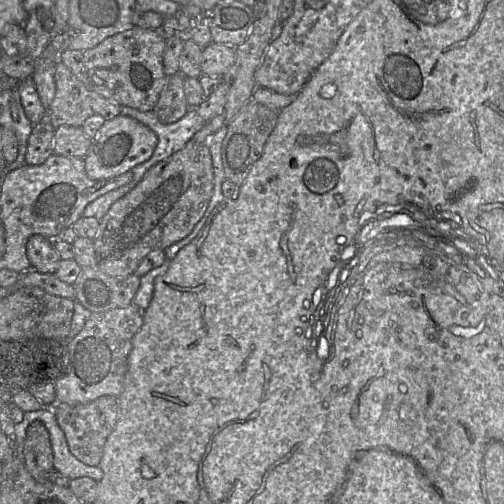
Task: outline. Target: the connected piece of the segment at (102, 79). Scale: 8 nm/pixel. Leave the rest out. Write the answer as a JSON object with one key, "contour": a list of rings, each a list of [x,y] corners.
{"contour":[[[132,26],[83,51],[90,90],[123,107],[153,110],[167,77],[163,70],[165,46],[166,40],[155,29]]]}

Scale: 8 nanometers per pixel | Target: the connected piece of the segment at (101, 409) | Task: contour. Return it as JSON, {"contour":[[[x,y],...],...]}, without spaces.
{"contour":[[[106,395],[86,404],[56,403],[52,408],[71,453],[88,466],[99,466],[105,442],[118,420],[118,398]]]}

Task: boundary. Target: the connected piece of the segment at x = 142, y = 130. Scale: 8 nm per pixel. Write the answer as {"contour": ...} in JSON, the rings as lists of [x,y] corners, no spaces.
{"contour":[[[119,115],[106,121],[92,138],[92,144],[84,156],[85,172],[92,180],[119,176],[148,160],[153,154],[157,142],[158,138],[150,128],[134,118]]]}

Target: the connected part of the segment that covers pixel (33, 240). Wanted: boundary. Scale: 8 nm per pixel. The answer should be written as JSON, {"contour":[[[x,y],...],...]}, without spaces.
{"contour":[[[40,234],[29,237],[26,243],[26,255],[32,270],[39,273],[55,273],[61,258],[54,248],[53,239]]]}

